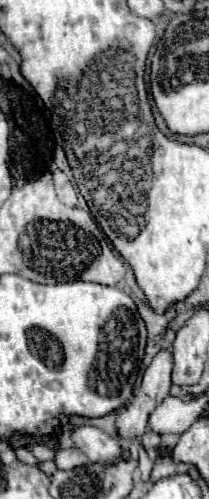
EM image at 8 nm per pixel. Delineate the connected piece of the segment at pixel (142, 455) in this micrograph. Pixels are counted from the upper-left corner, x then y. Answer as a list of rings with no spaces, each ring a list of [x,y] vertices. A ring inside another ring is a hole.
[[[139,447],[139,471],[141,471],[141,481],[149,481],[153,469],[153,461],[147,457],[145,449]]]

